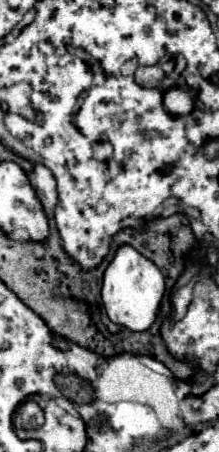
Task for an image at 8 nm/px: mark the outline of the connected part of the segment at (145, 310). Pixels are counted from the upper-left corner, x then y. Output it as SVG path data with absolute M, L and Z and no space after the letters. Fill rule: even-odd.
M124 245L116 251L116 257L108 265L104 273L104 283L102 283L102 301L108 311L108 317L122 325L128 327L130 331L146 331L152 321L156 319L160 299L164 295L164 277L160 269L142 257L134 247Z

